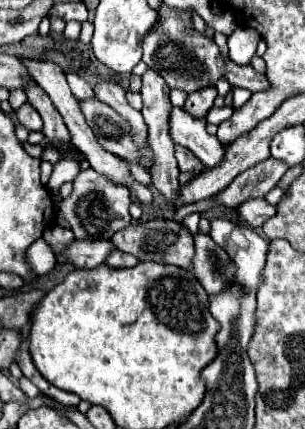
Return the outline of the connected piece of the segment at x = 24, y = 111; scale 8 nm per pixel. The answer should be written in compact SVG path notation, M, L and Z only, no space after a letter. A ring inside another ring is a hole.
M28 102L16 110L16 118L18 118L18 122L24 128L28 128L32 132L40 132L42 130L42 118L40 118L40 114Z

